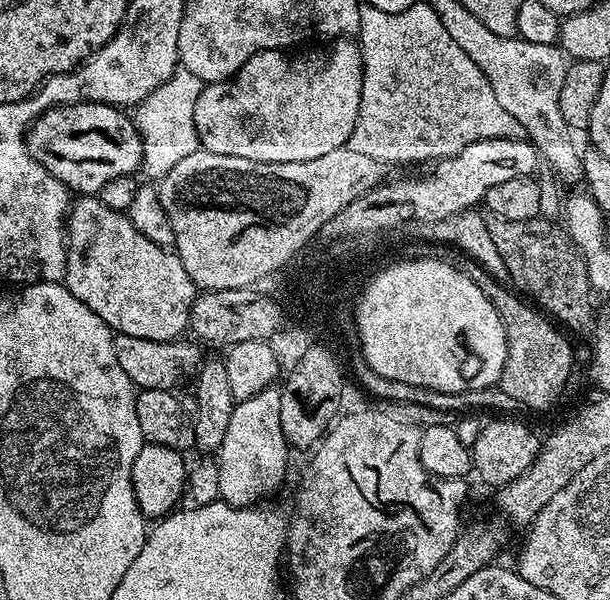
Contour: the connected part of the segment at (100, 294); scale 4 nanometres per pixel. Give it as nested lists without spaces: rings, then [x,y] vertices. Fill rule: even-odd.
[[[93,195],[75,198],[71,202],[66,217],[66,242],[66,277],[64,280],[66,288],[78,297],[84,305],[88,305],[88,309],[92,309],[92,313],[96,313],[96,317],[100,317],[100,321],[107,323],[111,331],[128,337],[140,337],[148,341],[164,341],[165,343],[175,342],[179,337],[185,336],[182,334],[187,334],[190,326],[190,310],[196,294],[192,277],[188,277],[188,269],[184,269],[184,265],[178,260],[177,254],[173,250],[156,245],[153,241],[148,241],[148,237],[144,237],[144,233],[140,233],[140,229],[136,229],[136,225],[132,225],[129,214],[109,208],[108,205]]]

